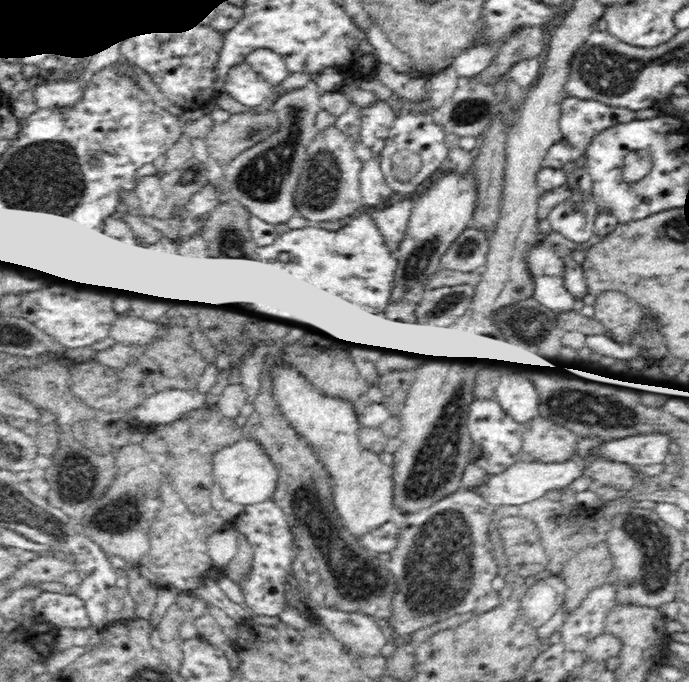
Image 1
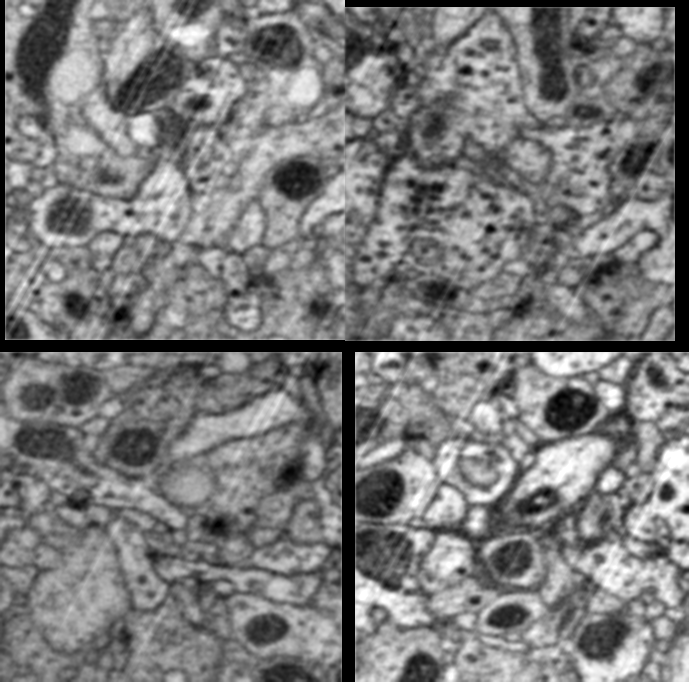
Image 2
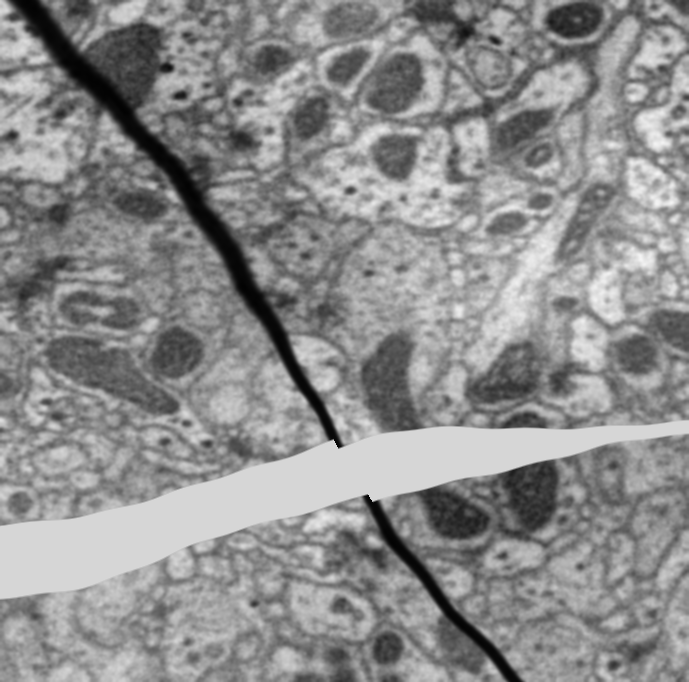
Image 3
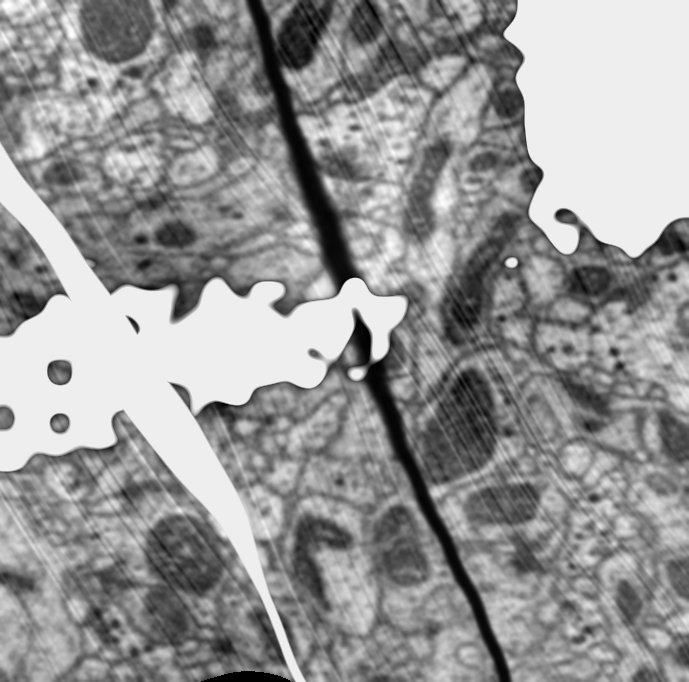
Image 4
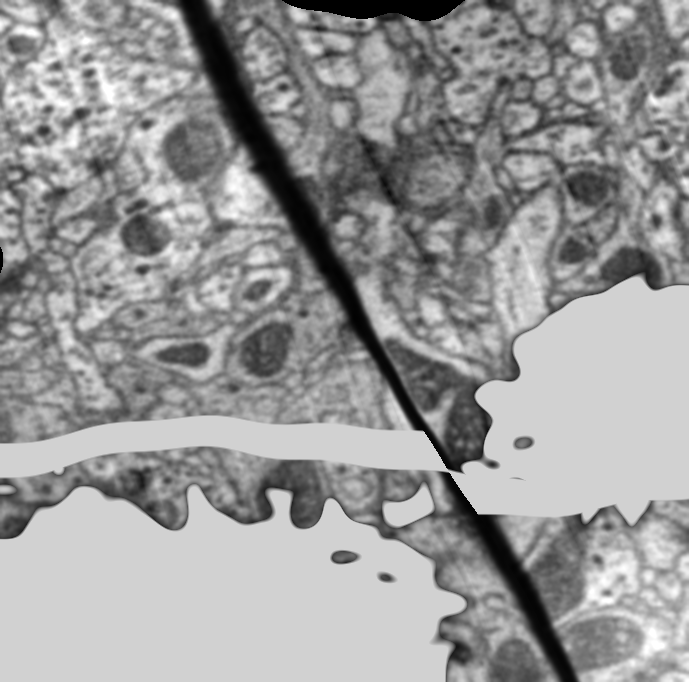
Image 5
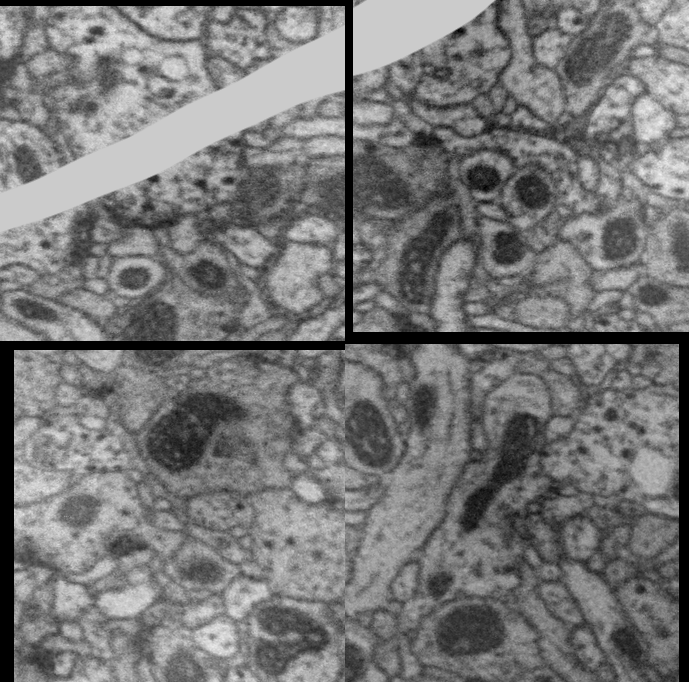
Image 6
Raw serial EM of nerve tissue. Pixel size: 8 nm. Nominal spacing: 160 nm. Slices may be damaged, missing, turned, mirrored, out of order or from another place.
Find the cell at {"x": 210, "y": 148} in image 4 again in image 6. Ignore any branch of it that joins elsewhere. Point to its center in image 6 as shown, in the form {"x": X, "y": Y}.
{"x": 132, "y": 276}

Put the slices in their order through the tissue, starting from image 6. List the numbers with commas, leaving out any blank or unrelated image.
6, 5, 4, 1, 3, 2

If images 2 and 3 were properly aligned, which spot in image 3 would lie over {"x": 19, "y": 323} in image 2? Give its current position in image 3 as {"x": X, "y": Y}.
{"x": 398, "y": 654}

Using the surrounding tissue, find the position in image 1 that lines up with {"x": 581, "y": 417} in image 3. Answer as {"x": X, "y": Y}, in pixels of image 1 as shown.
{"x": 498, "y": 509}

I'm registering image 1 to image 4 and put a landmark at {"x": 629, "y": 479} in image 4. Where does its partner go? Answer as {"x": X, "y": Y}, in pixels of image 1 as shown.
{"x": 608, "y": 601}

